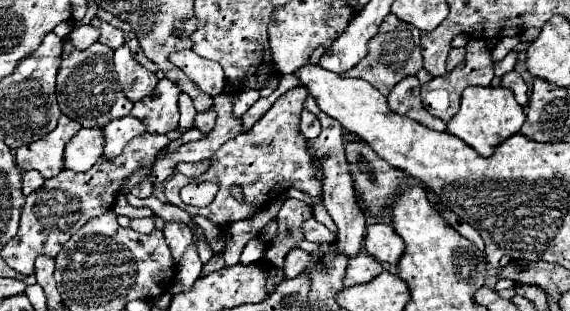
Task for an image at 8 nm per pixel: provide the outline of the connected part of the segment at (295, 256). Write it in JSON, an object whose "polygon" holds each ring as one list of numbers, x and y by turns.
{"polygon":[[291,249,291,253,287,253,287,261,285,261,285,277,295,277,299,275,303,269,307,269,311,261,311,253,303,251,303,249]]}

